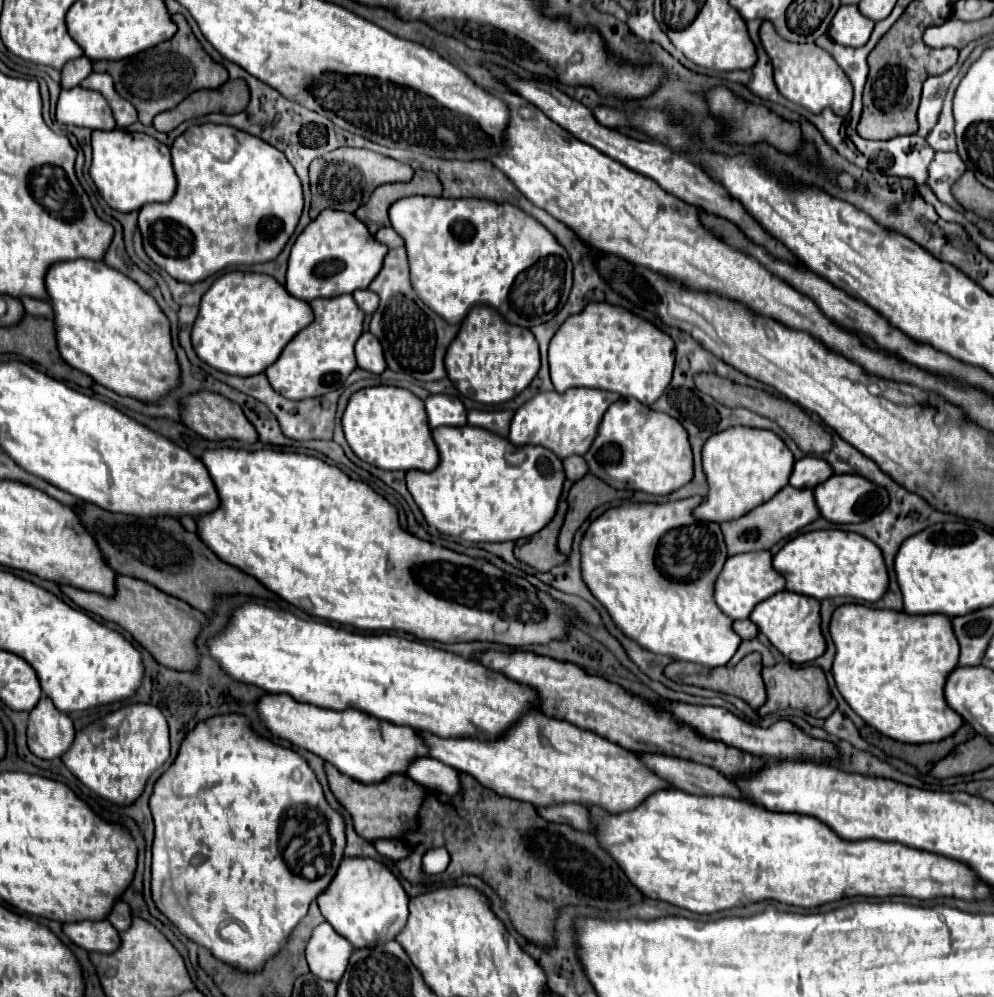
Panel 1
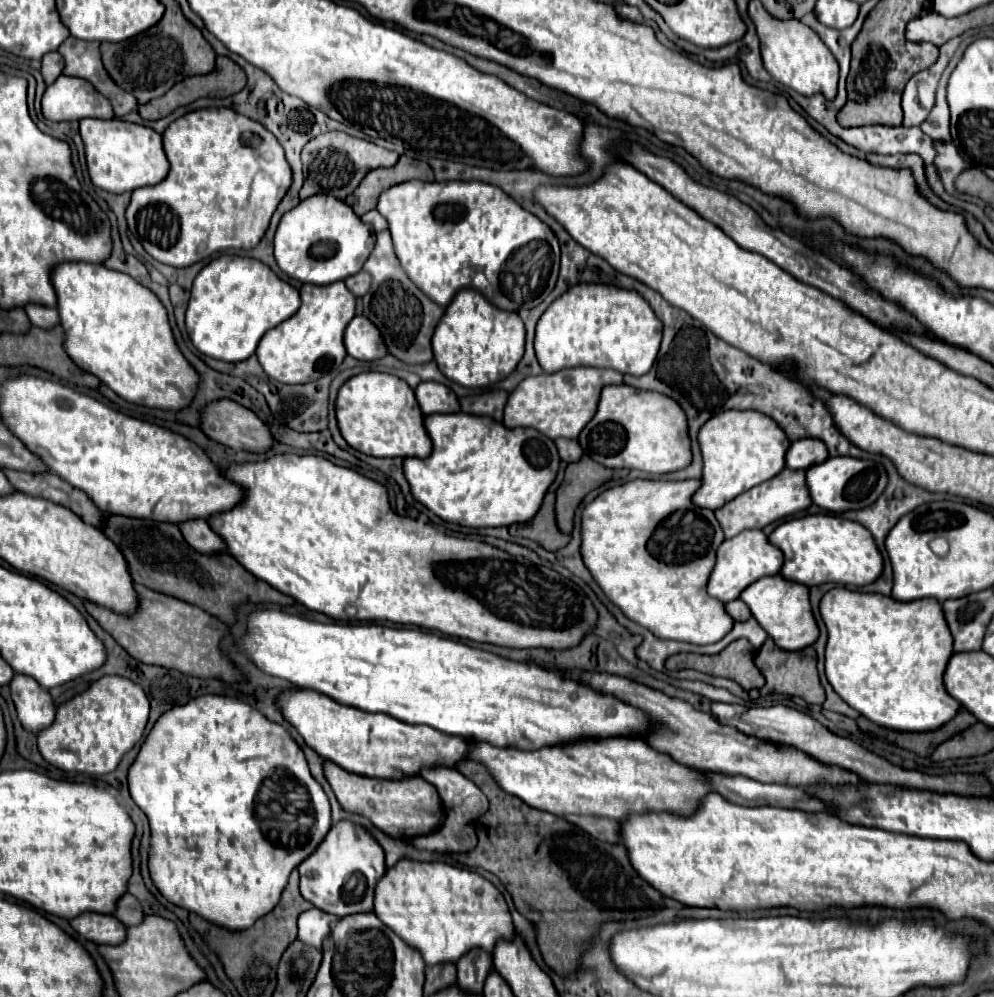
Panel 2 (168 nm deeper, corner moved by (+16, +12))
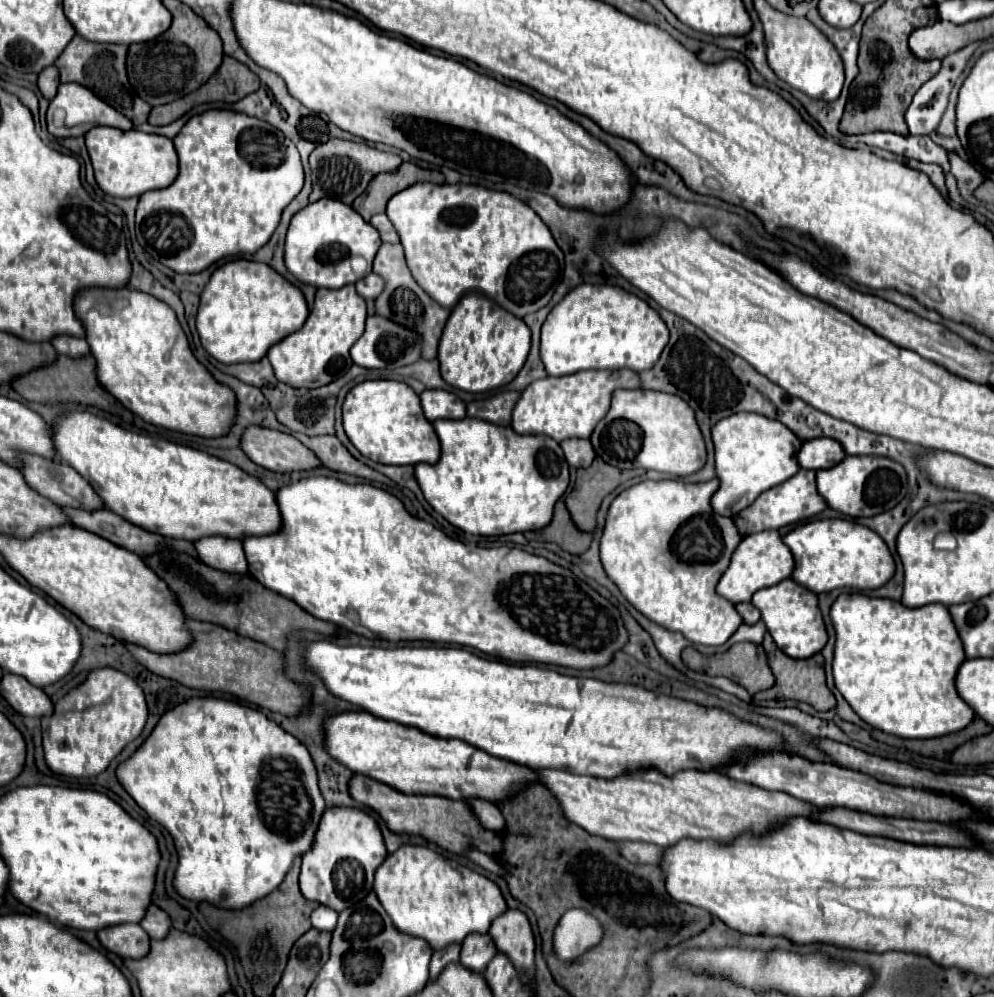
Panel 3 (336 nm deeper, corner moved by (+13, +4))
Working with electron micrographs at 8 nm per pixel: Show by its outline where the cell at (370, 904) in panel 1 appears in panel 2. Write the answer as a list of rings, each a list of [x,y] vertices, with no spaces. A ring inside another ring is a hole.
[[[352,821],[332,823],[324,841],[316,847],[316,851],[298,865],[300,871],[300,893],[306,901],[314,903],[314,907],[328,911],[336,917],[372,911],[374,907],[374,887],[384,875],[384,851],[378,841],[366,831],[362,825]]]

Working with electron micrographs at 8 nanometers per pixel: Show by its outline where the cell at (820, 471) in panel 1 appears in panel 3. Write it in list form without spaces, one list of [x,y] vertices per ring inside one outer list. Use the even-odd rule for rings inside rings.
[[[811,439],[805,441],[801,451],[797,453],[797,461],[803,469],[827,469],[827,467],[835,467],[835,463],[841,463],[841,459],[845,457],[843,447],[835,441],[835,439]]]

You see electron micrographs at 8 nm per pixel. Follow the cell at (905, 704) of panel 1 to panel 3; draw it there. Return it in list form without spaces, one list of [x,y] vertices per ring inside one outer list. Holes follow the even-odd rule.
[[[841,593],[829,615],[837,635],[833,659],[835,687],[871,727],[903,739],[931,739],[961,731],[973,721],[975,711],[955,691],[955,673],[965,661],[965,653],[945,605],[935,603],[909,609],[893,599]]]

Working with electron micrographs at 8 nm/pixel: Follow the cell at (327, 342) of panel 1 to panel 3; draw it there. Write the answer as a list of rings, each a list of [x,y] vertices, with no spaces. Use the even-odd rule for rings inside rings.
[[[347,285],[335,291],[319,289],[305,325],[267,351],[267,359],[275,371],[275,377],[291,387],[307,389],[323,387],[339,379],[353,365],[349,349],[363,335],[365,317],[367,317],[365,299],[357,295],[355,285]]]

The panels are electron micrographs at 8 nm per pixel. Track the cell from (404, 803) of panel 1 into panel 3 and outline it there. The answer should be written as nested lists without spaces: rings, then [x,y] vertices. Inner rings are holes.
[[[365,775],[351,777],[349,795],[357,803],[375,809],[379,813],[379,817],[385,821],[387,829],[393,833],[399,833],[399,835],[407,833],[407,835],[423,837],[451,853],[463,853],[467,845],[473,845],[479,851],[485,851],[491,855],[501,851],[501,837],[493,831],[481,829],[479,821],[473,817],[473,813],[465,801],[453,801],[453,799],[439,797],[439,795],[405,795],[405,793],[391,789],[385,783],[367,779]]]

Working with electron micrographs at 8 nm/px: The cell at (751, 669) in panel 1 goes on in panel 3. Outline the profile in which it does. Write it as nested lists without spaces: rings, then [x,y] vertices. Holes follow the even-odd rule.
[[[735,643],[729,651],[725,651],[721,655],[713,655],[713,657],[703,657],[693,647],[689,647],[689,649],[683,651],[683,663],[691,671],[699,671],[699,673],[705,673],[705,675],[711,675],[711,677],[717,677],[717,675],[727,677],[733,683],[739,683],[741,687],[745,687],[749,691],[749,695],[765,691],[765,689],[773,687],[773,683],[775,683],[775,677],[773,677],[769,665],[767,665],[767,655],[765,655],[763,647],[755,645],[755,643]]]

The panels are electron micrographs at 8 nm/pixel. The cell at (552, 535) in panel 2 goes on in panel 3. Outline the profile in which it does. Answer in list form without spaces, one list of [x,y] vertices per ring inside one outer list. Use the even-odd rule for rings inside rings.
[[[559,499],[559,503],[555,505],[555,513],[553,513],[551,523],[545,529],[541,529],[541,539],[557,543],[563,551],[567,551],[571,555],[581,555],[589,549],[591,533],[581,533],[573,525],[569,511],[565,509],[565,503]]]

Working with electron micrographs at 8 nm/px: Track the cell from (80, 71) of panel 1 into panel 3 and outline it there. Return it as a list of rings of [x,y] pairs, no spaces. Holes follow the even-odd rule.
[[[47,67],[39,73],[39,81],[37,81],[41,93],[45,99],[53,99],[55,93],[57,93],[57,87],[59,87],[59,71],[57,67]]]

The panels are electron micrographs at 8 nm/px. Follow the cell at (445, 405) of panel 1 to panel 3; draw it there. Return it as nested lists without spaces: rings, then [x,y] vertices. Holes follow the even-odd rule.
[[[425,389],[421,393],[421,407],[429,421],[465,417],[465,403],[455,393],[443,389]]]

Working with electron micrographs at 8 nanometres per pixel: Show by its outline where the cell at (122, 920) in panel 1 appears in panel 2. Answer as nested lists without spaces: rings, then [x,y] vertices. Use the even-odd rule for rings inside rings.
[[[124,895],[120,901],[118,901],[118,909],[114,913],[116,919],[122,919],[124,925],[132,927],[132,925],[138,925],[142,919],[144,919],[144,911],[138,903],[138,899],[134,895]]]

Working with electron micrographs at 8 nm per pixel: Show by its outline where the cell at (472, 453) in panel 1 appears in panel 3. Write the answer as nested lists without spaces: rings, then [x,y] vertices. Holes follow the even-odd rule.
[[[465,417],[461,421],[447,421],[447,419],[439,419],[433,423],[435,431],[437,431],[437,437],[441,441],[441,459],[435,463],[435,465],[415,465],[415,479],[423,491],[423,497],[427,499],[427,503],[439,513],[443,515],[453,527],[465,531],[465,533],[471,533],[471,535],[507,535],[507,533],[517,533],[517,531],[537,531],[537,529],[543,529],[551,517],[553,517],[553,505],[557,503],[557,499],[565,493],[565,489],[569,487],[569,467],[567,467],[567,461],[563,457],[563,451],[559,447],[557,441],[553,441],[551,437],[547,435],[519,435],[515,433],[511,427],[499,427],[499,425],[493,425],[493,423],[487,423],[487,421],[481,421],[481,419],[471,419],[471,417]]]

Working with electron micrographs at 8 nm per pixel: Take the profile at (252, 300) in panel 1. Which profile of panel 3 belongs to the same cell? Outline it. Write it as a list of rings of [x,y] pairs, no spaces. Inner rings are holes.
[[[229,261],[213,271],[201,293],[197,333],[203,349],[221,363],[243,363],[265,357],[267,349],[303,327],[309,315],[303,293],[275,269],[255,261]]]

